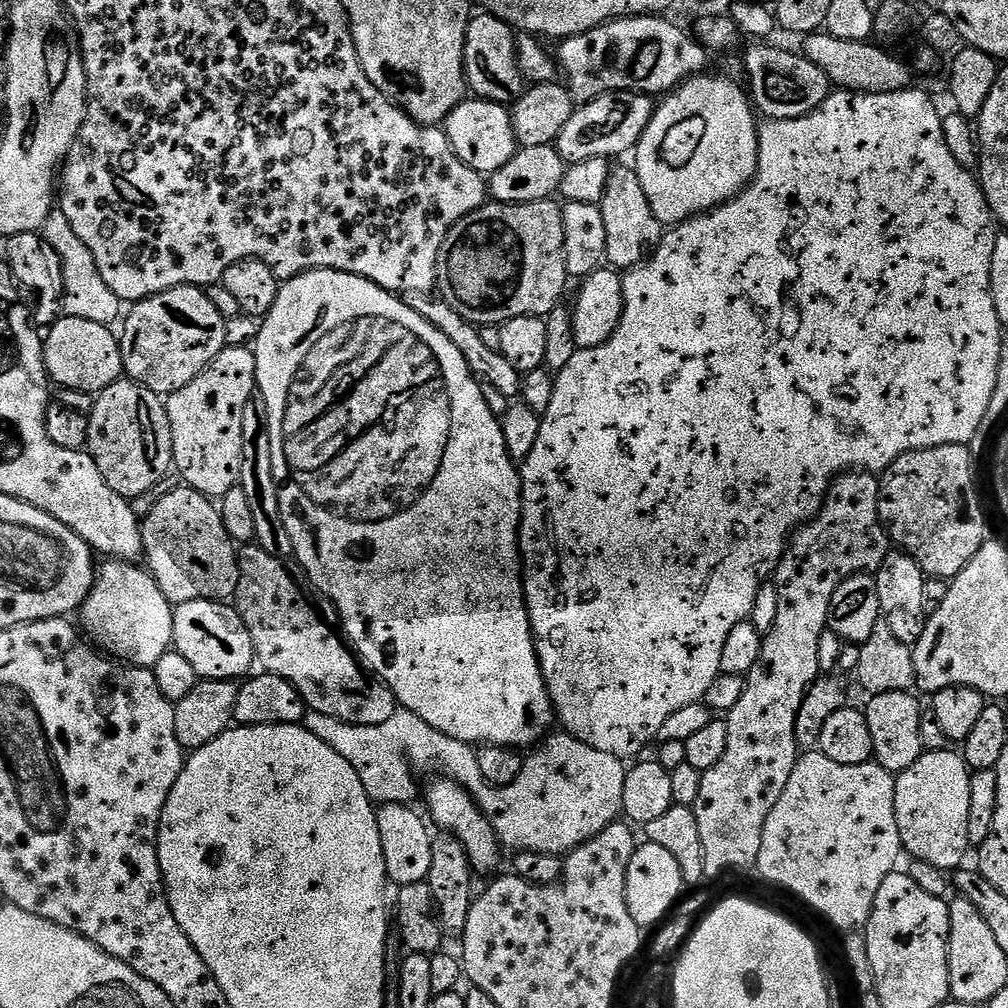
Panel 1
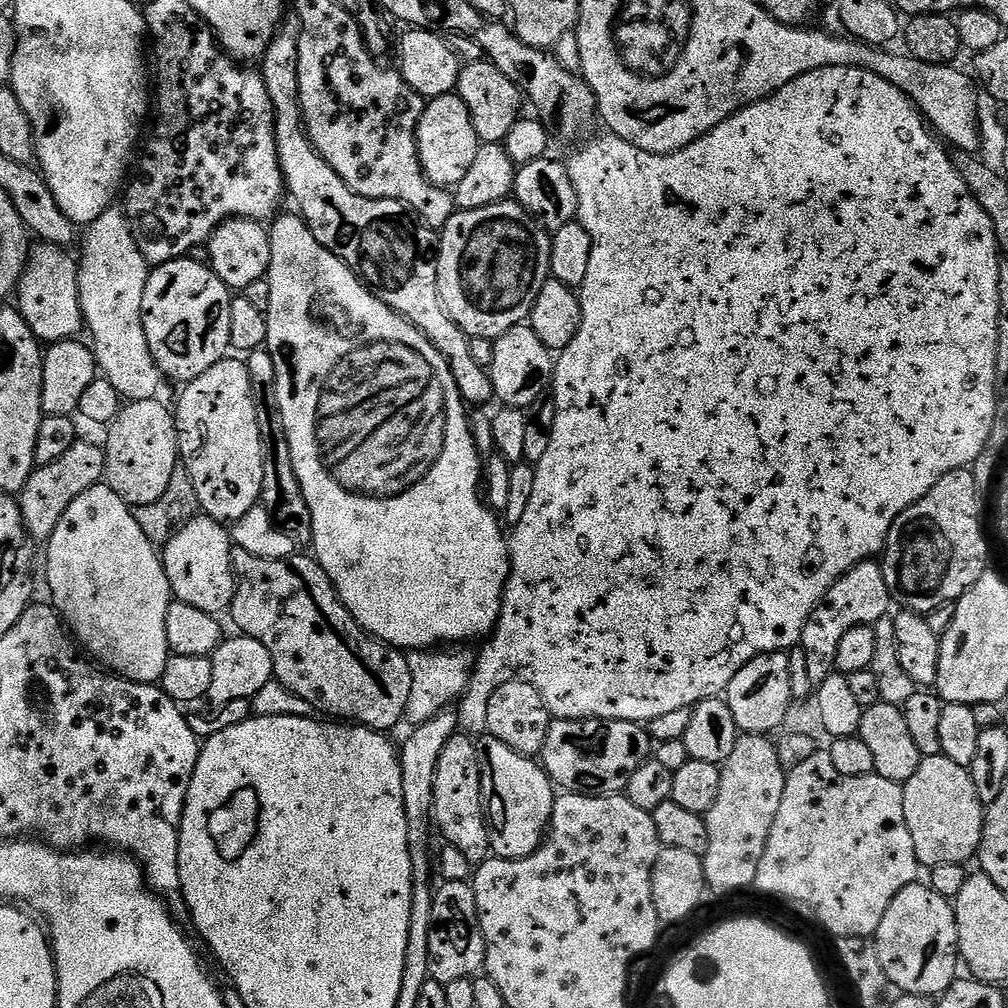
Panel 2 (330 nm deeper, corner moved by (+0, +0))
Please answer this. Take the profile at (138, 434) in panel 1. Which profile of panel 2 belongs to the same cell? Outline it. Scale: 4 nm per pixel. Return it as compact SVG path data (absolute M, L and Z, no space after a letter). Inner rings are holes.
M159 399L134 400L125 403L107 429L108 441L103 441L104 480L109 488L118 494L130 506L158 502L162 494L166 494L166 486L170 486L170 474L178 467L180 443L176 440L176 418Z

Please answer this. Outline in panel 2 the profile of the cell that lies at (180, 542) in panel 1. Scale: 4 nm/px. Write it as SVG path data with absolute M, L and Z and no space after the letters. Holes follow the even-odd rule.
M198 514L190 522L183 524L162 548L166 578L172 587L173 597L179 603L189 604L198 610L206 610L213 614L227 613L232 607L232 599L236 593L236 576L232 573L233 547L229 529L218 520Z

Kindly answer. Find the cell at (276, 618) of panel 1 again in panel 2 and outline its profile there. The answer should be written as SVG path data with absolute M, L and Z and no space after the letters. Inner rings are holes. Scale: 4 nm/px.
M233 547L232 573L236 576L236 593L230 617L243 635L262 642L262 646L270 650L275 680L286 686L286 690L298 694L298 698L310 702L317 713L340 722L351 722L364 730L387 733L388 728L405 719L411 688L407 655L360 628L350 610L346 610L340 601L322 566L311 555L300 555L293 554L285 560L258 558L254 554L246 554L246 550Z

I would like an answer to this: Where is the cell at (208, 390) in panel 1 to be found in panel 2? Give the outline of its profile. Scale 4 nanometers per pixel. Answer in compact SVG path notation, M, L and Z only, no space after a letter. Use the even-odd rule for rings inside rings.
M225 358L218 361L206 374L198 374L190 383L183 385L180 401L174 404L176 440L180 443L179 463L194 482L194 494L198 494L200 512L231 526L251 508L260 504L262 474L264 473L264 447L258 426L256 400L252 396L252 383L247 363L243 359Z

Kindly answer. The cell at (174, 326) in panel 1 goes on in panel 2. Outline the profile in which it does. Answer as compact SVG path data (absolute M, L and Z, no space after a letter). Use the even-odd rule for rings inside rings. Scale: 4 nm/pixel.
M181 258L155 265L148 273L146 290L142 294L142 326L150 342L152 357L156 360L161 377L165 381L177 380L180 386L198 378L198 374L206 374L206 370L225 359L232 348L230 306L234 299L233 289L228 288L207 263L199 264L192 259L196 258Z

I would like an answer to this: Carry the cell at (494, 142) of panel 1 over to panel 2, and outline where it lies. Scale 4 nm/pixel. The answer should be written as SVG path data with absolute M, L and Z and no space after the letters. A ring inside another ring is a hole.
M458 94L439 96L427 101L420 125L416 131L416 145L424 176L438 188L455 189L458 182L470 170L474 157L480 149L480 139L474 130L470 110Z

